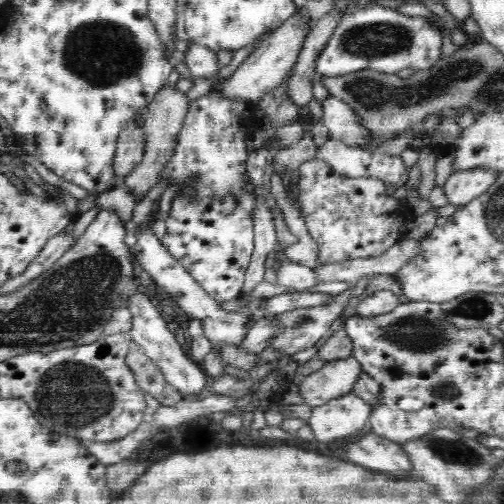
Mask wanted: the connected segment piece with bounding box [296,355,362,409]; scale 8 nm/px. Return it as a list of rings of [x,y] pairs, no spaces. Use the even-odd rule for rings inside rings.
[[[353,355],[326,362],[320,370],[296,379],[301,404],[314,409],[347,394],[361,371],[361,362]]]

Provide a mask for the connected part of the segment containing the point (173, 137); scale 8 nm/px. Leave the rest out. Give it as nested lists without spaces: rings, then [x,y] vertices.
[[[174,86],[162,88],[147,106],[145,114],[145,148],[142,158],[120,181],[122,190],[131,194],[135,206],[140,205],[146,198],[150,188],[154,188],[164,176],[164,172],[172,164],[174,153],[177,152],[178,135],[185,123],[186,108],[189,100],[184,93],[177,91]]]

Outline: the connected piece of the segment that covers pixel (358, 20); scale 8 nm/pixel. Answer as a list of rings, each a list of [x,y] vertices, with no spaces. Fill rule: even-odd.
[[[370,4],[345,14],[339,27],[320,56],[318,72],[336,77],[363,69],[396,75],[410,68],[414,72],[428,70],[441,59],[442,33],[423,16],[408,17],[398,11]]]

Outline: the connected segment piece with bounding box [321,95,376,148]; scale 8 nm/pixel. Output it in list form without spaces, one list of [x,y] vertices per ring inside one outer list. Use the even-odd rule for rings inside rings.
[[[329,95],[321,102],[322,120],[331,138],[342,139],[350,145],[371,147],[376,143],[364,139],[364,127],[358,123],[352,109],[342,99]]]

